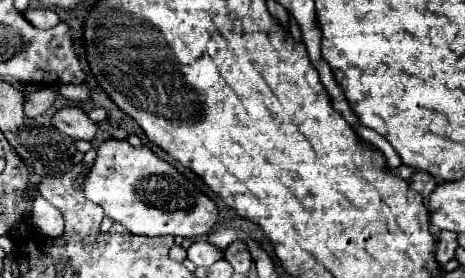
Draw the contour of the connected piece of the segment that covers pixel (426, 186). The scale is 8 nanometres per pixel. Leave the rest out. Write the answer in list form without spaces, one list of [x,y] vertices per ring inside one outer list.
[[[414,171],[412,179],[408,181],[408,187],[412,191],[418,191],[424,199],[428,199],[430,193],[438,187],[438,183],[434,181],[434,177],[430,173],[426,173],[426,171]]]

